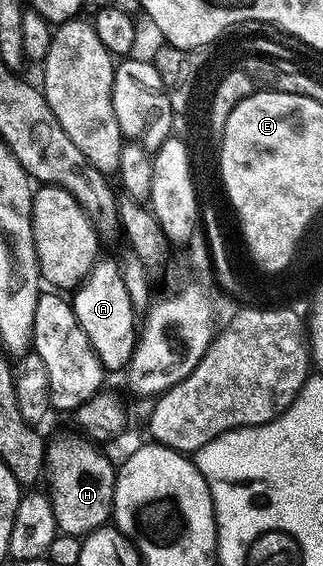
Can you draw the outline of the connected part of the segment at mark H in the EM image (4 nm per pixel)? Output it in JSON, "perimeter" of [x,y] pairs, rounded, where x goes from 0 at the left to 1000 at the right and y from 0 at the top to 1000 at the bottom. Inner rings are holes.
{"perimeter":[[[269,770],[186,772],[176,779],[152,777],[136,802],[136,825],[142,830],[142,857],[149,850],[146,876],[161,889],[173,933],[186,942],[214,942],[223,949],[257,951],[294,935],[319,935],[337,926],[347,910],[347,883],[359,866],[362,823],[322,800],[307,800]]]}

